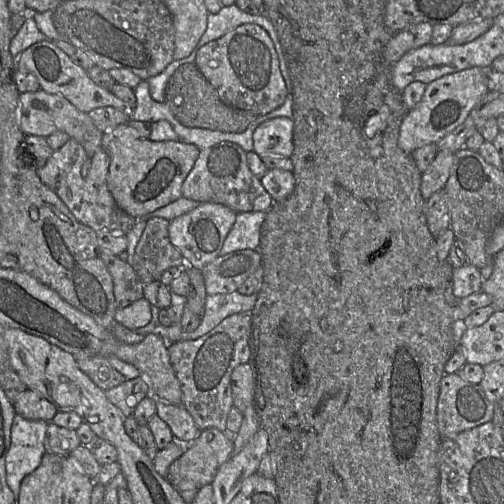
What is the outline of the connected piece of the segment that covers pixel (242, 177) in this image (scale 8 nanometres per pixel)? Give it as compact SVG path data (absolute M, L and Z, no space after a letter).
M223 141L201 150L192 170L183 182L182 196L198 203L223 204L236 213L267 212L274 204L274 200L261 181L251 172L246 154L247 152L238 144L230 141Z

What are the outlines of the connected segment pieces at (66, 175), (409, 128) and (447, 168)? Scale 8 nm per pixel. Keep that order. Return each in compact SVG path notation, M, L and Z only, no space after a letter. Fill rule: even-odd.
M70 138L61 148L53 151L47 162L36 168L36 172L42 183L57 194L79 222L96 232L104 230L126 235L142 218L129 215L117 205L107 185L109 164L110 157L103 147L90 157L82 145ZM87 161L90 161L90 168L87 176L83 177L81 169Z
M472 67L446 74L426 85L426 90L418 104L406 113L399 132L399 147L412 153L417 148L437 143L444 136L462 124L469 113L489 92L488 71L492 68Z
M438 150L434 160L422 173L421 194L428 200L435 192L443 189L450 176L455 153Z

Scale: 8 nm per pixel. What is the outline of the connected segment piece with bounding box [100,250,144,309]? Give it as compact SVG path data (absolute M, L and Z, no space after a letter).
M100 250L112 279L117 309L124 308L143 297L144 283L126 260L118 255Z

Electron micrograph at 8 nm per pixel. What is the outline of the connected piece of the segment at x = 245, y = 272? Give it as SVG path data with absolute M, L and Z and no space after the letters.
M243 249L219 255L201 269L207 294L237 291L260 265L262 257L259 250Z

